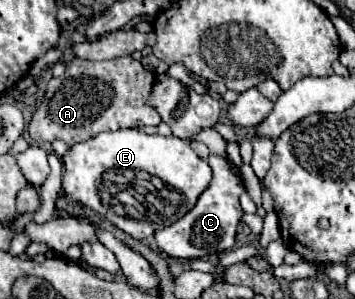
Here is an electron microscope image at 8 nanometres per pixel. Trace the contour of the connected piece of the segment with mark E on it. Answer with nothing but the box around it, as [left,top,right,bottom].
[61,128,211,240]

